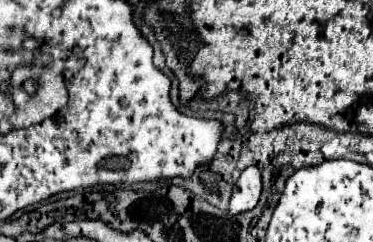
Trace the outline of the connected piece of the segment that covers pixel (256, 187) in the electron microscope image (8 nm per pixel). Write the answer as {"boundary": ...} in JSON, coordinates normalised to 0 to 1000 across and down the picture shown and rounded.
{"boundary":[[[662,690],[641,748],[630,756],[619,831],[614,831],[614,880],[635,888],[651,872],[673,872],[700,806],[700,707],[689,690]]]}

